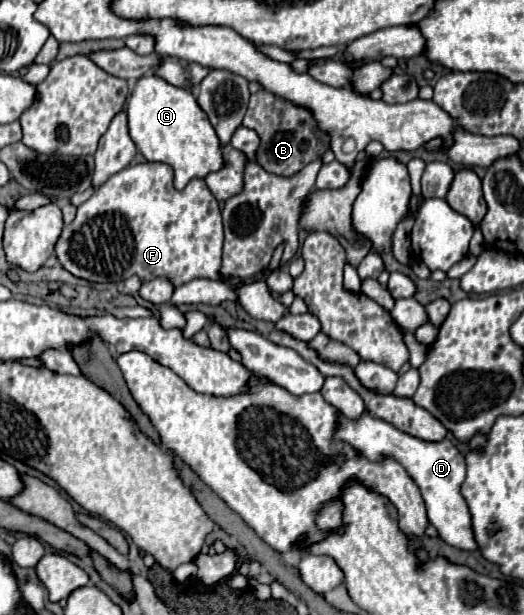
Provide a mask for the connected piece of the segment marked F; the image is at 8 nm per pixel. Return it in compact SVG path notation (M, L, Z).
M141 162L141 164L135 164L135 166L127 166L121 172L113 174L99 190L93 192L93 196L85 204L81 204L77 208L75 220L69 226L63 228L63 232L61 232L59 240L57 240L55 254L57 254L57 258L59 258L59 262L61 262L61 266L65 270L69 270L73 276L89 280L89 282L121 282L121 280L127 280L129 276L139 276L141 282L149 282L149 280L155 280L155 278L167 278L177 288L177 286L181 286L181 284L185 284L189 280L195 280L195 278L219 280L217 268L221 266L221 242L223 242L223 226L221 226L219 202L215 200L213 192L207 188L205 180L203 178L193 178L183 190L175 190L175 186L173 186L173 168L169 164L163 164L163 162Z

